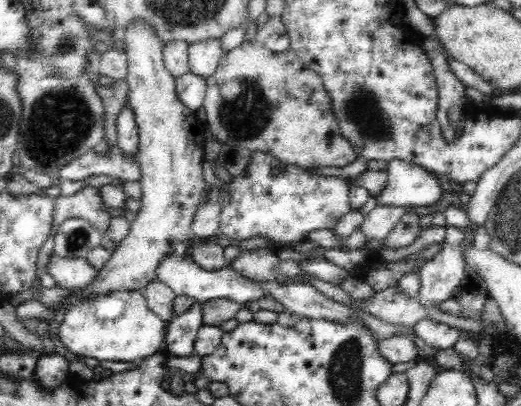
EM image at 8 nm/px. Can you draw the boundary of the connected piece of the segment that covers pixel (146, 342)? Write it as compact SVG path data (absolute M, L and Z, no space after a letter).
M142 290L115 291L107 296L87 299L68 308L57 332L57 339L73 354L83 358L109 360L109 362L133 362L146 359L159 351L163 344L167 323L147 308Z

